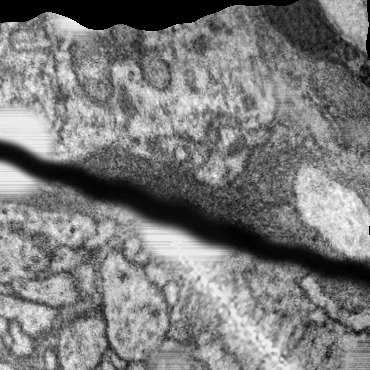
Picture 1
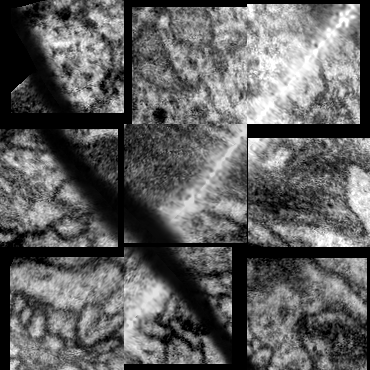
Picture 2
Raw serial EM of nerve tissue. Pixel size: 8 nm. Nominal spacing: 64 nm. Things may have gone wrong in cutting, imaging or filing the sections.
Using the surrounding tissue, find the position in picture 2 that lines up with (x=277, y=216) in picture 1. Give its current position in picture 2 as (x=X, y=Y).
(x=322, y=199)

